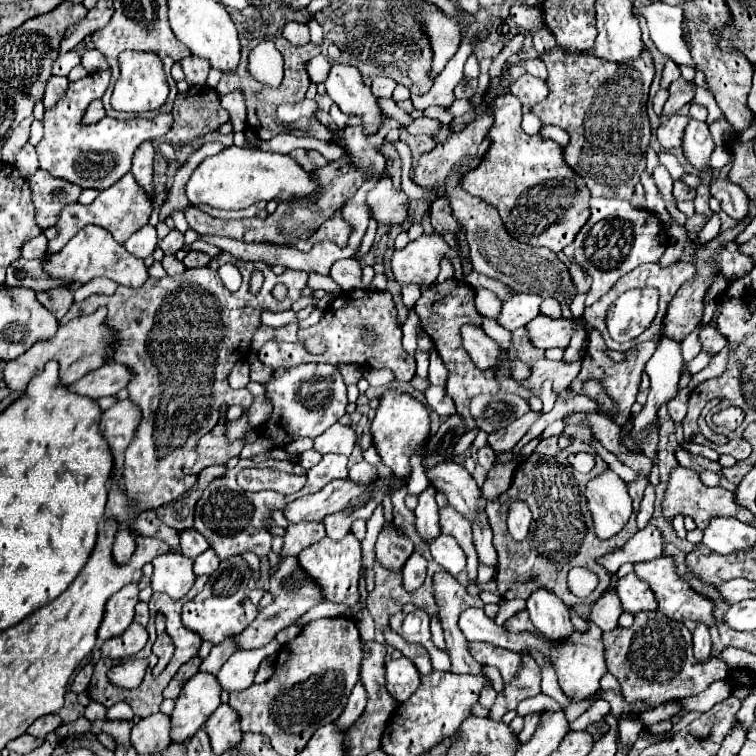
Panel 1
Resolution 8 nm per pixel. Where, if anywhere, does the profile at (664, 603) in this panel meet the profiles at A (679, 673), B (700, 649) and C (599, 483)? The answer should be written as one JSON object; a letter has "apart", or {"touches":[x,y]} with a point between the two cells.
{"A":{"touches":[668,616]},"B":{"touches":[703,622]},"C":"apart"}

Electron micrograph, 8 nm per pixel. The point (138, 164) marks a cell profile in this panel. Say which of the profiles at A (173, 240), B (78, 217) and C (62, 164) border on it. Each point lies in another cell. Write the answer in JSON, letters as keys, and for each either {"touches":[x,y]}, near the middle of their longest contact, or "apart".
{"A":"apart","B":{"touches":[140,187]},"C":{"touches":[137,149]}}

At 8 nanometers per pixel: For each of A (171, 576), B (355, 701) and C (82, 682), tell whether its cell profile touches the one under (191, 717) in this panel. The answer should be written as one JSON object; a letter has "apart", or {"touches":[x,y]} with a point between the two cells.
{"A":"apart","B":"apart","C":"apart"}

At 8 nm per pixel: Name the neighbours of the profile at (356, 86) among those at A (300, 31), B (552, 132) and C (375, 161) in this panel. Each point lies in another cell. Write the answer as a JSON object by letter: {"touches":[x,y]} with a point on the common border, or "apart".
{"A":"apart","B":"apart","C":{"touches":[377,130]}}

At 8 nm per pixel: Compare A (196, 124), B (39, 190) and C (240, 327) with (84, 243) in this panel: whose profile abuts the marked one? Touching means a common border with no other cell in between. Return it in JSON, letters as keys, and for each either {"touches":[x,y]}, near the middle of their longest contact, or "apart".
{"A":"apart","B":"apart","C":{"touches":[132,286]}}

